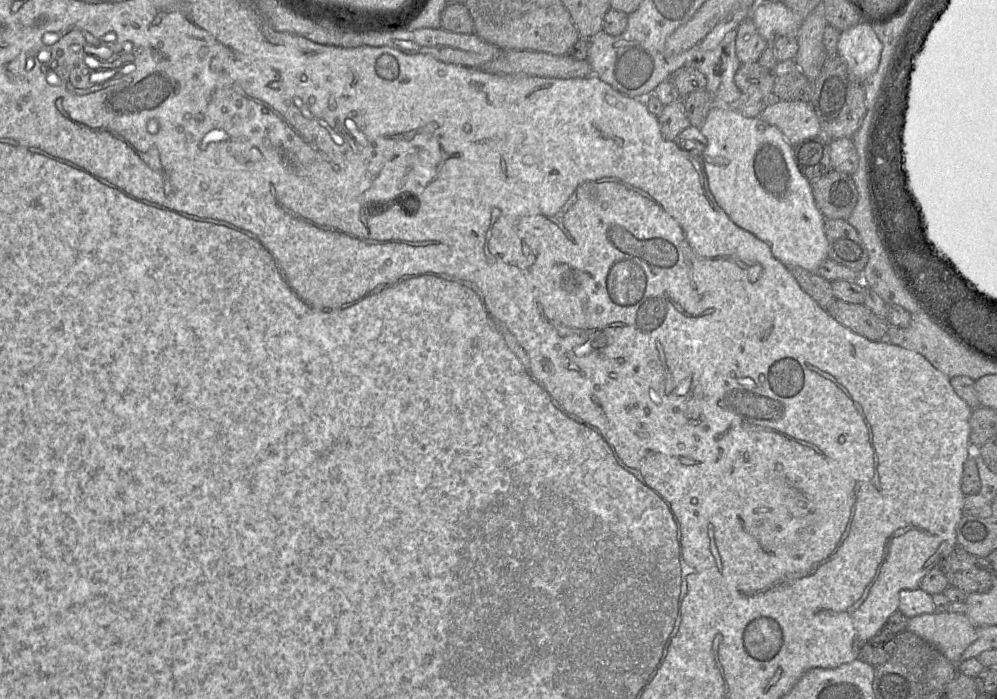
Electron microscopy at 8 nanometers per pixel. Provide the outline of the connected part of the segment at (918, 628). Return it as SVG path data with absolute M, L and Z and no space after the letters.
M934 612L908 618L907 631L931 644L955 665L959 664L961 655L967 647L977 639L977 627L970 622L965 614L961 613Z

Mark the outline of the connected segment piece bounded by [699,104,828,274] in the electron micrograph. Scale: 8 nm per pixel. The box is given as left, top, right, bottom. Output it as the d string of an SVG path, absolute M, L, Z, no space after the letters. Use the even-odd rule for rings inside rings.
M715 104L699 128L707 139L701 153L709 189L718 205L740 228L765 242L783 265L796 265L811 273L828 258L824 231L825 217L816 207L811 182L801 173L793 155L793 146L775 126L759 117L746 118L733 106Z

